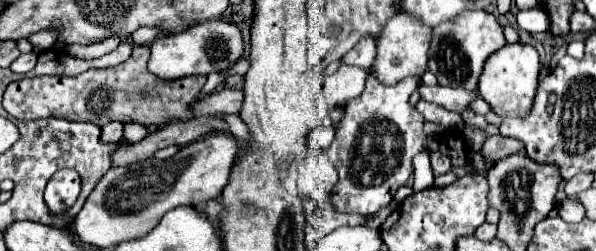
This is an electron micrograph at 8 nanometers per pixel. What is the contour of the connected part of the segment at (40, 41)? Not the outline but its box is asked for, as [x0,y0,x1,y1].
[29,31,57,53]

